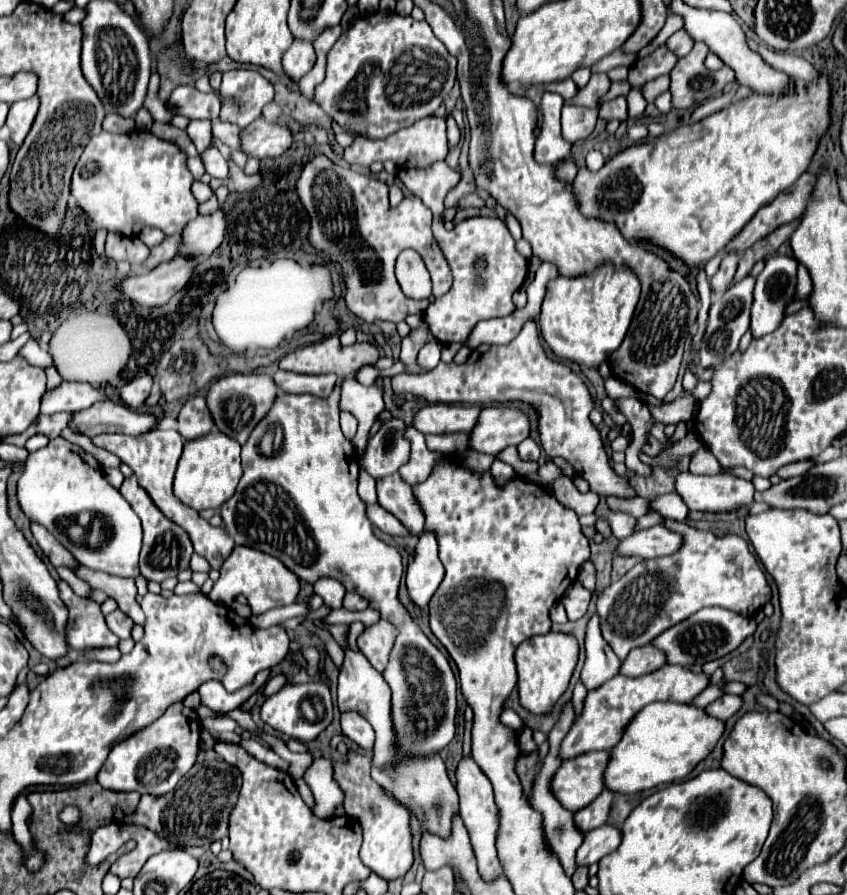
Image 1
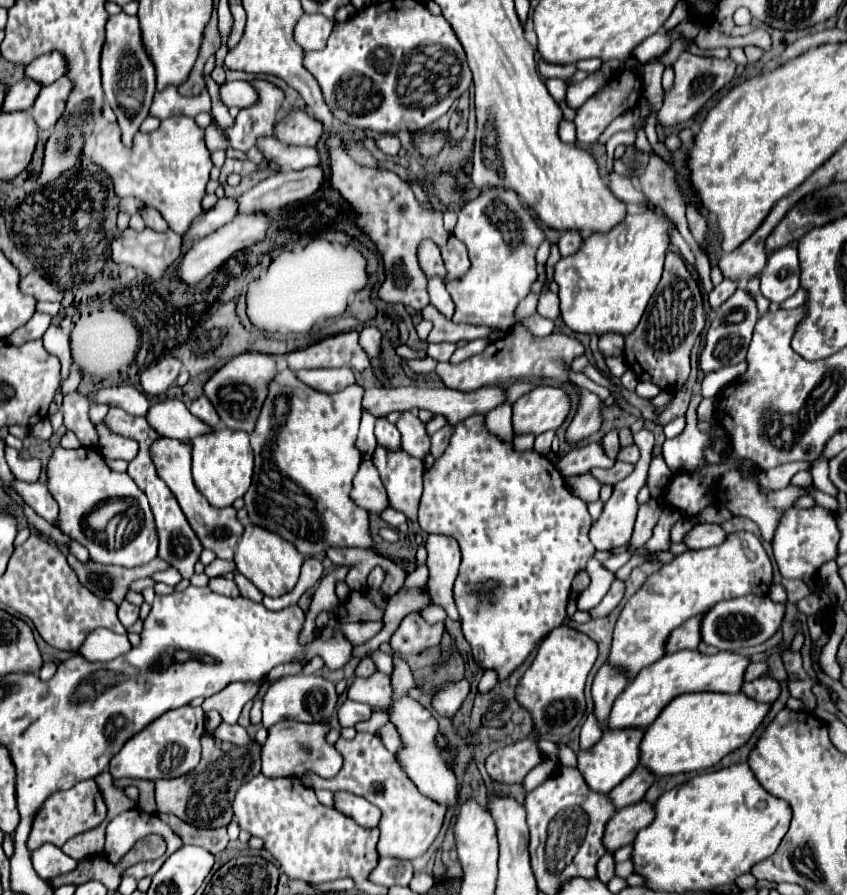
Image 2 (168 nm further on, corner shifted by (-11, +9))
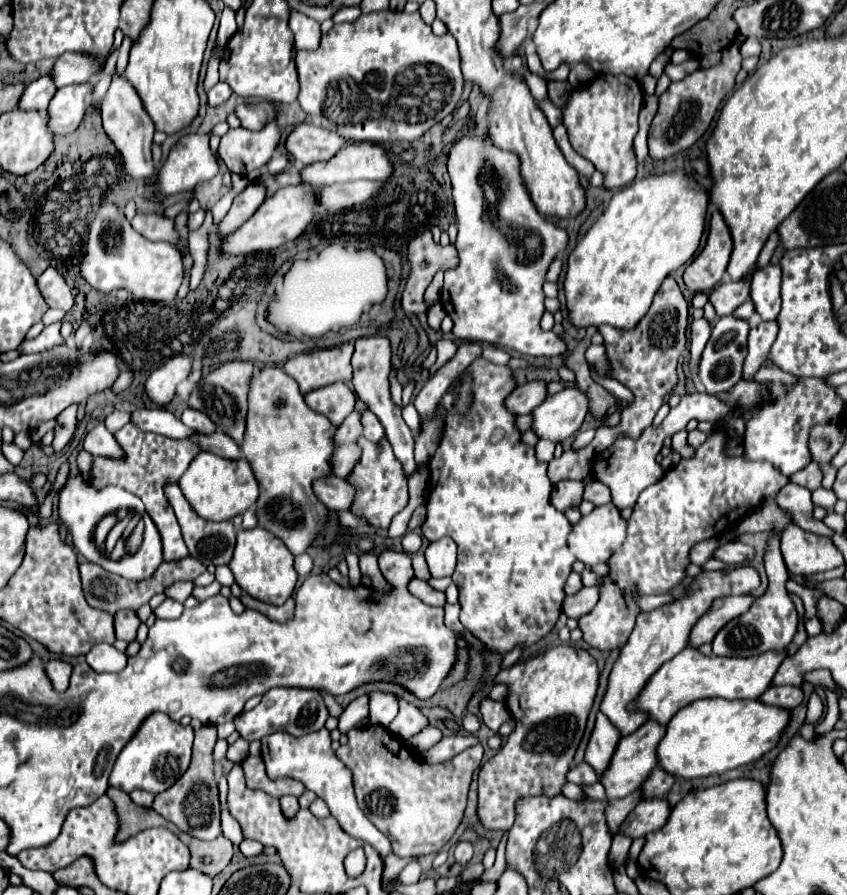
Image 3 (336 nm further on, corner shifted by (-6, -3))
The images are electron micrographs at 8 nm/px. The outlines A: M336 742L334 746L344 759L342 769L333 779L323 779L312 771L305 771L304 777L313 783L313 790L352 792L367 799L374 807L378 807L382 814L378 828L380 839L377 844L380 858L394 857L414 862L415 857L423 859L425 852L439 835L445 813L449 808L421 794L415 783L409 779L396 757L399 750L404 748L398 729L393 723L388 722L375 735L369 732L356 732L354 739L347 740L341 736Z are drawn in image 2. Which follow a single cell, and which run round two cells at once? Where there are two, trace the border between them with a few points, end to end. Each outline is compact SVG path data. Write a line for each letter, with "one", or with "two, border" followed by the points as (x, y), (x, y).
A: two, border (376, 733), (381, 742), (395, 754)

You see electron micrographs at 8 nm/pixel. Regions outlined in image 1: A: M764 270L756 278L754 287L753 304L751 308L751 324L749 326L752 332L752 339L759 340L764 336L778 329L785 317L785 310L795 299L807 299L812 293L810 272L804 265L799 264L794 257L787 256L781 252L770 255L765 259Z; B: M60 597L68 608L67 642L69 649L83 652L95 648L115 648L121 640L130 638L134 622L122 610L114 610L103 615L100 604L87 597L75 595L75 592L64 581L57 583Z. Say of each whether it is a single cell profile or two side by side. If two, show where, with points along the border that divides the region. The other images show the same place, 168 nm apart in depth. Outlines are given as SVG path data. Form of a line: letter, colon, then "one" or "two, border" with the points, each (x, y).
A: two, border (799, 264), (796, 267), (795, 298)
B: two, border (105, 615), (104, 621), (107, 627), (121, 639)

